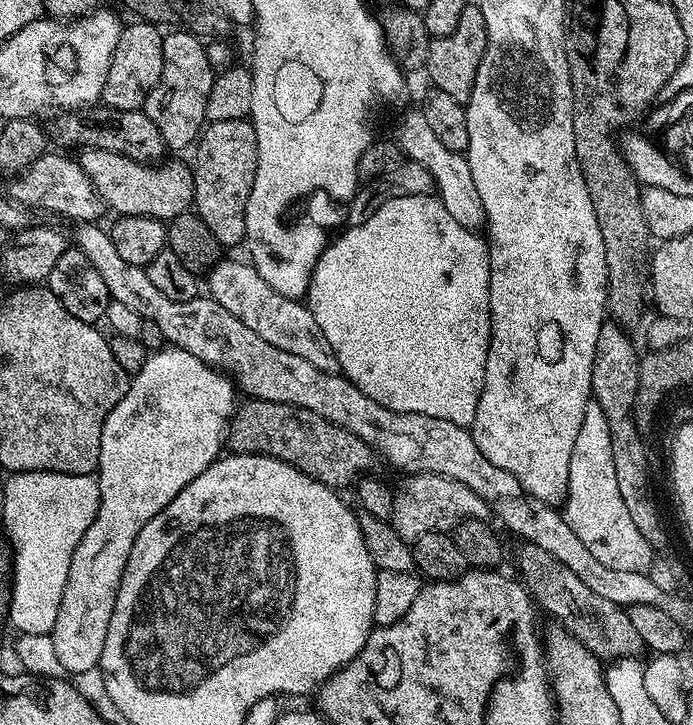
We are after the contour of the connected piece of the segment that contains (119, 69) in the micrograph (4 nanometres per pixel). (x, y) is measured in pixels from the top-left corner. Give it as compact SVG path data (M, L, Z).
M132 22L125 27L118 38L118 46L114 46L114 58L110 58L110 71L106 74L106 84L102 86L100 100L103 107L112 108L115 112L135 112L143 109L146 98L158 86L158 78L162 78L162 42L165 33L157 25L143 22Z

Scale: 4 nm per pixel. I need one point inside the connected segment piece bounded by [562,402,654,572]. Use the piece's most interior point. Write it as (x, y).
(593, 508)

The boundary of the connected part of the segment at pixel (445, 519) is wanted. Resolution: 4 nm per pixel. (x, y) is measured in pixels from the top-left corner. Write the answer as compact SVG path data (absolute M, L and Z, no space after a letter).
M417 472L403 477L400 485L395 485L393 496L393 514L390 521L395 532L402 539L415 542L422 534L431 532L451 533L457 524L464 520L493 519L490 506L470 486L462 486L462 482L439 476L433 472Z

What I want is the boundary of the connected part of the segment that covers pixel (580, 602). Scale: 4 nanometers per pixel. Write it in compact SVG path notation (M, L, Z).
M527 542L519 546L521 548L516 552L519 579L528 589L528 595L543 611L545 608L556 619L553 621L559 627L571 632L574 638L581 640L591 652L601 658L636 658L641 655L638 630L634 630L634 625L630 623L627 608L594 594L594 590L590 590L590 586L586 586L586 582L582 582L578 574L573 574L566 566L562 566L558 558L546 554L542 546Z

